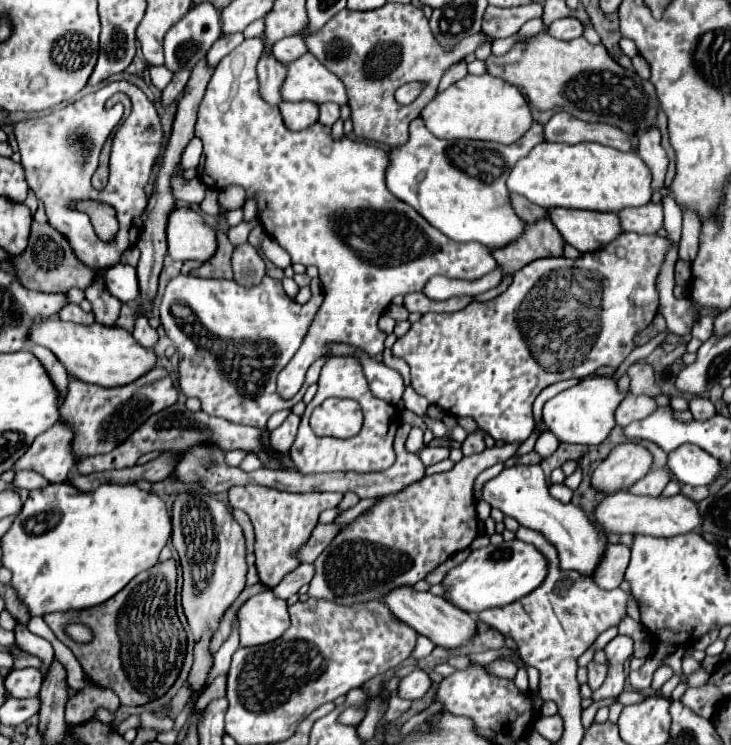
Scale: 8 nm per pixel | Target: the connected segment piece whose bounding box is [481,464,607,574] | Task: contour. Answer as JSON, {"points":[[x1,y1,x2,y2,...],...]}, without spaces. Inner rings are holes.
{"points":[[515,464,503,468,501,474,491,478,481,488,481,500,485,500,491,508,499,508,505,516,515,518,521,526,533,528,541,532,549,542,557,546,559,562,563,570,577,570,581,574,593,574,599,564,607,538,599,534,589,516,575,504,563,504,549,496,547,478,539,464]]}

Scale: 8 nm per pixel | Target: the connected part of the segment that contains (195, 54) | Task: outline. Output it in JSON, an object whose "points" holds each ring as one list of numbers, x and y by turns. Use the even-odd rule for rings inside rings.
{"points":[[207,2,193,6,165,36,165,68,171,72,193,70,195,64,207,56,207,50,219,36,221,36,219,12]]}

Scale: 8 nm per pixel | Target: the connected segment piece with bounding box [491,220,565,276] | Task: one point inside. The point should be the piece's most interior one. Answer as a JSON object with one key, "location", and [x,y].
{"location":[541,240]}

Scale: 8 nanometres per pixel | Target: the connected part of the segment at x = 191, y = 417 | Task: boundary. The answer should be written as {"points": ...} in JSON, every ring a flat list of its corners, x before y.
{"points":[[177,402,175,406,169,406,167,410,153,414,139,430,135,430,135,434,131,434,131,438,127,438,127,442,123,442,123,446,119,446,119,450,113,450,111,454,99,454,95,458,83,458,77,462,77,472,79,474,95,474,95,472,105,472,105,470,115,470,115,468,129,468,135,466,139,456,153,452,153,450,171,450,171,452,179,452,179,450,187,450,187,446,191,448,197,442,213,442,219,444,225,452,235,450,235,448,243,448,247,452,257,454,263,460,263,466,269,468,279,468,279,464,275,460,271,460,263,450,261,450,261,432,259,428,251,428,251,426,239,426,239,424,231,424,223,418,215,418,209,416,205,412,189,412,185,408,183,402]]}

